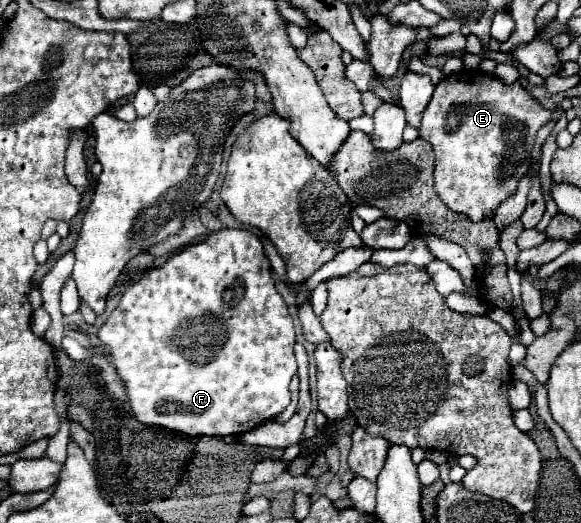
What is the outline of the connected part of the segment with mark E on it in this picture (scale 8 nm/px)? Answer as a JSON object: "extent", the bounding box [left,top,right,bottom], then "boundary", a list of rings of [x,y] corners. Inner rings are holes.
{"extent":[420,70,558,222],"boundary":[[[464,70],[444,78],[436,86],[420,124],[420,138],[434,148],[434,190],[438,198],[452,212],[464,214],[472,222],[494,218],[498,206],[516,192],[520,178],[528,172],[536,132],[550,120],[558,120],[558,114],[544,110],[518,82],[506,86],[498,78],[476,70]]]}

